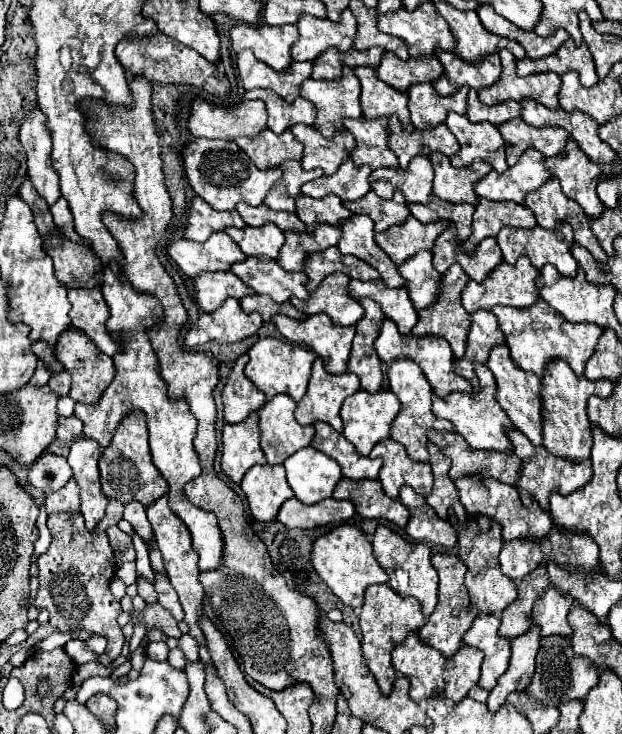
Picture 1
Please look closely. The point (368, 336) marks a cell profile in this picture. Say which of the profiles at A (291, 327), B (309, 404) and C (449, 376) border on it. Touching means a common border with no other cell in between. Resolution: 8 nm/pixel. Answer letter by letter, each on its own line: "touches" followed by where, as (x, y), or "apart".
A: touches (350, 348)
B: touches (357, 377)
C: touches (374, 340)

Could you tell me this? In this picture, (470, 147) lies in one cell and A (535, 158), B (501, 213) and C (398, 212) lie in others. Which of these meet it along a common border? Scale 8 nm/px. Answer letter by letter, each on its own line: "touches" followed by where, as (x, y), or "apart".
A: touches (500, 172)
B: apart
C: apart

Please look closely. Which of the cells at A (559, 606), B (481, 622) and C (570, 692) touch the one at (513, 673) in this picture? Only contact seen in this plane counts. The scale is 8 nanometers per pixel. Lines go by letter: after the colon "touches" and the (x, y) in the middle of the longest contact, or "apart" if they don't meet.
A: touches (538, 627)
B: touches (506, 668)
C: touches (534, 662)

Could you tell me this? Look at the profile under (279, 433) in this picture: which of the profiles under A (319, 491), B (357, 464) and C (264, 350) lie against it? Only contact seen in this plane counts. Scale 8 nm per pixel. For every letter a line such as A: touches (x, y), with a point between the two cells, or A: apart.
A: touches (294, 452)
B: touches (313, 434)
C: touches (285, 394)

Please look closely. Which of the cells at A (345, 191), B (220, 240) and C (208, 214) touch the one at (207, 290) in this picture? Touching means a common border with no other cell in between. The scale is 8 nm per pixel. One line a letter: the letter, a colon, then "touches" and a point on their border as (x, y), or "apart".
A: apart
B: touches (211, 271)
C: apart

